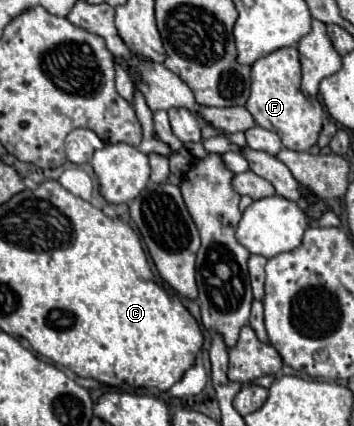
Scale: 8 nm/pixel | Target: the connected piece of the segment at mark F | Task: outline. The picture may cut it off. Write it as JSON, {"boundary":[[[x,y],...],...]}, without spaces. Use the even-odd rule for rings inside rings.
{"boundary":[[[278,49],[252,65],[252,93],[246,103],[246,109],[252,113],[256,123],[264,129],[276,131],[282,145],[292,151],[308,151],[312,145],[316,145],[324,117],[322,105],[300,91],[300,77],[298,49]]]}

